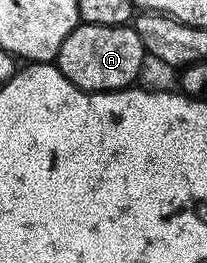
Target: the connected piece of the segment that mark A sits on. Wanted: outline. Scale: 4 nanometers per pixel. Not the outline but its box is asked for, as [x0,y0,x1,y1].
[55,23,147,93]

